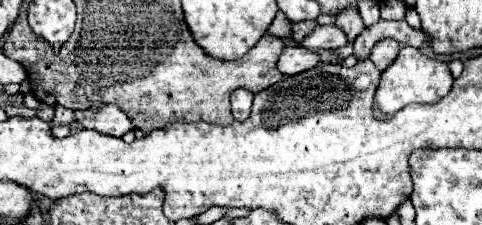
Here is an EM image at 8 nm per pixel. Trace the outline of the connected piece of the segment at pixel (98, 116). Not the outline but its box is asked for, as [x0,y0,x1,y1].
[54,106,134,136]

